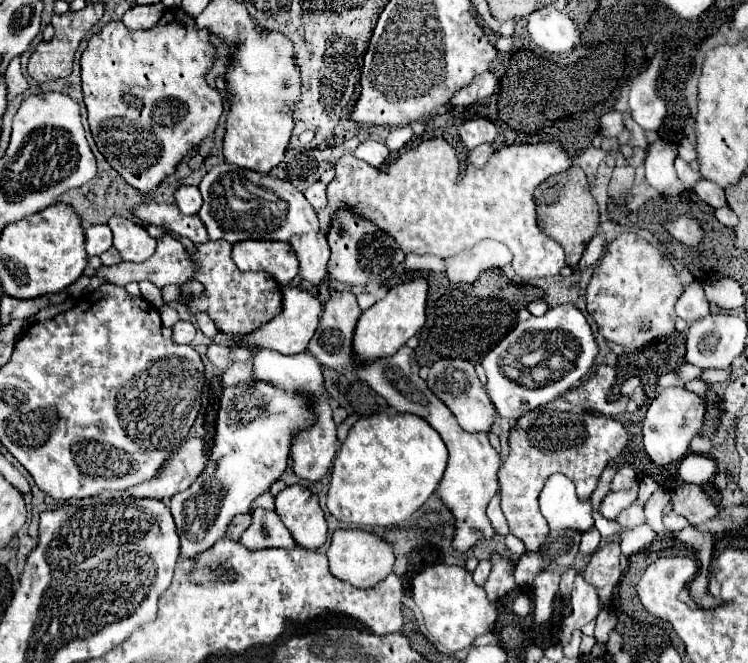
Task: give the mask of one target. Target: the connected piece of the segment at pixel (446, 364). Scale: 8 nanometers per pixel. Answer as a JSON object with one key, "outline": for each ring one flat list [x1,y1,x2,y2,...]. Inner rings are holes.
{"outline":[[446,358,438,360,432,364,430,374,428,374,428,388,450,408,450,412,456,416,458,424,468,430,468,432,488,432,492,428,496,410,484,392,482,382,476,376,474,366,468,360,458,360,458,358]]}

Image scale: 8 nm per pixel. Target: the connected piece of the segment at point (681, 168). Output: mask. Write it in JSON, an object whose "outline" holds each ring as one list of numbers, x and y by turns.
{"outline":[[680,156,676,158,676,172,678,172,678,178,686,184,686,188,688,188,688,190,690,190,690,188,694,188,694,184,702,178,702,176,700,176,700,172,692,170,692,168,688,166,688,162,684,162]]}

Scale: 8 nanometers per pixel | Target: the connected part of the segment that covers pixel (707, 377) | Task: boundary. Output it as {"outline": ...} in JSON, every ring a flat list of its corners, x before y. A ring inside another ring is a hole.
{"outline":[[710,369,705,370,701,375,700,378,708,383,718,383,718,382,725,382,728,381,731,374,731,369]]}

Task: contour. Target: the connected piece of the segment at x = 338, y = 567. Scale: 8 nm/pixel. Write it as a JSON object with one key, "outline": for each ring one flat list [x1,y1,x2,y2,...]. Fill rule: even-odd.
{"outline":[[334,530,326,556,330,562,332,576,336,576,338,580,348,582,356,588,370,588,370,586,378,584,380,580,384,580,394,570,392,546,364,530]]}

